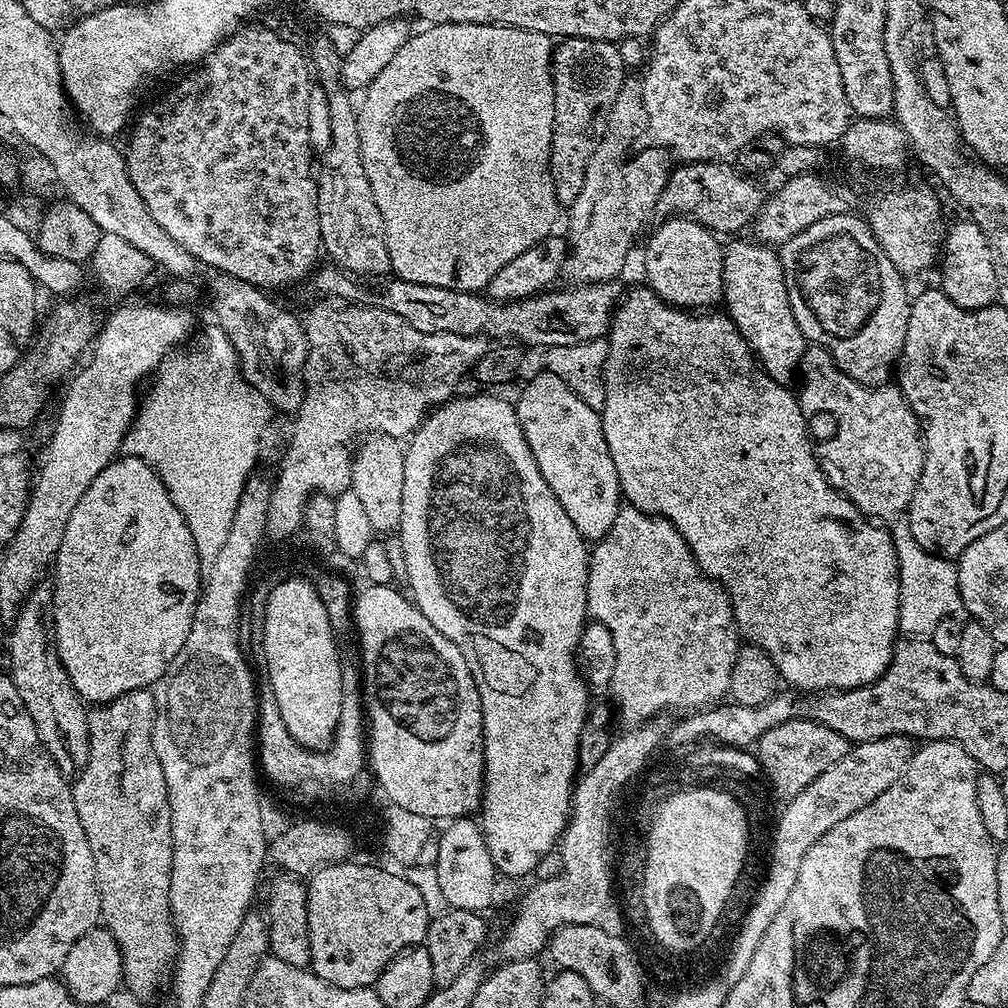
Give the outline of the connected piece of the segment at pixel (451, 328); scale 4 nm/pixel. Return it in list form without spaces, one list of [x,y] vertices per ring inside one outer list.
[[[395,278],[389,279],[384,289],[380,292],[379,307],[390,310],[402,318],[402,322],[410,322],[414,330],[422,330],[426,334],[462,334],[463,336],[482,336],[493,338],[500,342],[515,342],[520,346],[536,348],[541,344],[541,349],[547,350],[554,346],[574,346],[578,342],[598,340],[608,335],[608,328],[612,325],[612,313],[621,299],[619,283],[605,282],[603,284],[578,284],[567,286],[561,292],[553,290],[541,291],[539,295],[527,297],[525,300],[496,303],[475,292],[459,292],[442,286],[426,286],[415,284]]]

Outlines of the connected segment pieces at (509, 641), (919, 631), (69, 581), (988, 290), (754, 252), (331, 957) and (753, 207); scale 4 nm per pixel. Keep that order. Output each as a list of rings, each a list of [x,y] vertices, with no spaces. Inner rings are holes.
[[[460,394],[449,400],[448,403],[442,404],[439,408],[429,412],[407,441],[404,465],[406,466],[406,478],[402,478],[402,522],[398,529],[398,539],[406,558],[406,584],[412,587],[412,592],[410,591],[411,599],[416,607],[422,610],[422,614],[426,614],[426,618],[430,618],[430,623],[433,624],[434,630],[438,630],[438,634],[450,638],[450,642],[454,642],[454,646],[458,646],[458,650],[462,650],[462,658],[466,658],[466,666],[470,666],[470,674],[478,686],[478,698],[482,702],[482,722],[484,723],[484,798],[480,801],[478,809],[478,823],[484,833],[484,841],[490,850],[490,858],[494,862],[497,873],[501,877],[524,876],[527,872],[529,875],[535,873],[538,862],[542,862],[545,854],[553,851],[559,845],[560,838],[564,834],[564,828],[568,825],[568,818],[572,811],[572,790],[574,781],[578,776],[578,738],[582,734],[582,726],[586,723],[590,711],[590,703],[588,704],[590,689],[578,667],[580,636],[586,631],[586,621],[589,619],[586,586],[588,585],[590,548],[578,534],[578,526],[574,526],[574,522],[570,522],[570,517],[566,514],[566,510],[562,510],[562,504],[558,502],[558,498],[554,498],[554,492],[550,490],[550,486],[546,486],[546,478],[542,478],[542,470],[538,470],[538,462],[534,462],[534,454],[530,454],[530,446],[522,434],[522,426],[516,417],[515,407],[509,401],[507,404],[500,396],[463,396],[463,394]]]
[[[901,514],[891,521],[890,531],[894,550],[898,554],[900,575],[900,632],[912,638],[924,638],[932,633],[938,622],[947,620],[961,611],[960,591],[956,564],[951,559],[934,556],[922,550],[910,534],[907,515]]]
[[[121,455],[107,464],[90,482],[86,494],[78,498],[78,506],[74,506],[74,514],[70,514],[70,522],[66,522],[66,534],[62,534],[62,546],[58,546],[54,573],[56,577],[50,581],[52,589],[52,621],[56,627],[56,649],[60,655],[62,666],[80,695],[81,700],[92,706],[108,704],[127,692],[139,688],[151,689],[157,680],[161,680],[165,670],[172,664],[172,659],[182,650],[186,642],[186,634],[190,634],[190,622],[194,618],[196,603],[200,601],[202,587],[202,565],[198,558],[198,550],[194,546],[194,534],[190,534],[190,526],[186,526],[183,514],[174,506],[162,478],[151,464],[138,456]]]
[[[971,220],[956,223],[945,233],[942,246],[942,282],[940,289],[962,309],[986,308],[999,297],[992,248],[981,228]]]
[[[736,238],[732,245],[727,245],[726,251],[724,253],[724,298],[722,301],[723,307],[728,307],[726,309],[726,314],[734,322],[734,326],[742,334],[742,338],[748,347],[752,349],[753,356],[756,357],[759,365],[763,368],[765,374],[770,378],[774,378],[774,382],[779,384],[791,385],[793,381],[797,379],[798,369],[800,367],[800,359],[804,353],[806,347],[806,341],[802,330],[798,330],[798,322],[794,322],[794,314],[792,313],[792,307],[788,301],[788,295],[786,294],[786,282],[784,281],[784,271],[780,265],[780,257],[778,255],[777,249],[775,247],[762,244],[757,242],[755,239],[749,238],[749,240],[740,240],[744,238]]]
[[[327,863],[307,877],[306,918],[310,938],[310,971],[339,988],[371,988],[386,966],[401,952],[423,945],[430,917],[426,902],[399,871],[387,872],[372,864]]]
[[[716,160],[684,162],[676,167],[669,171],[666,186],[656,202],[656,212],[662,214],[661,217],[672,218],[677,214],[683,214],[714,233],[740,234],[743,233],[740,231],[747,224],[749,227],[760,213],[766,192],[752,181],[751,175],[745,174],[740,168]]]

